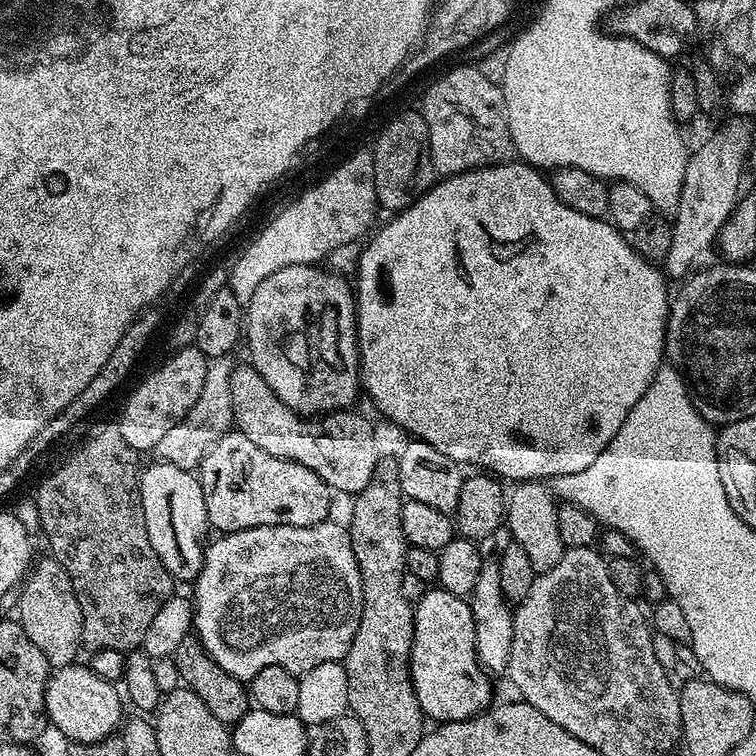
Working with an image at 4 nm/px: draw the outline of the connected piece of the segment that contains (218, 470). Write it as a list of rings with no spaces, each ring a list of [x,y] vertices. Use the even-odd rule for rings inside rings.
[[[241,432],[226,433],[206,454],[198,475],[208,523],[217,533],[227,534],[258,526],[301,528],[329,519],[334,493],[314,470],[293,460],[274,458],[266,454],[266,450],[258,450],[258,446]]]

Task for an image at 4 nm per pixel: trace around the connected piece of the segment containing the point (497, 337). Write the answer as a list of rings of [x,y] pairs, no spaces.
[[[501,162],[488,166],[487,168],[474,169],[471,172],[458,173],[456,176],[450,176],[433,183],[431,188],[418,197],[404,211],[399,211],[391,217],[393,219],[373,238],[372,244],[364,244],[360,249],[358,277],[360,276],[360,285],[357,283],[354,288],[356,298],[356,326],[358,329],[358,343],[360,346],[360,382],[363,391],[368,392],[370,399],[376,403],[376,408],[388,420],[393,420],[400,428],[405,428],[412,438],[425,440],[430,446],[442,450],[450,458],[454,458],[462,466],[468,464],[477,464],[477,469],[487,470],[505,481],[511,482],[548,482],[553,476],[565,476],[566,474],[578,474],[578,470],[586,470],[610,446],[614,434],[622,430],[622,422],[626,422],[626,414],[646,394],[646,386],[654,382],[656,371],[665,363],[666,353],[664,350],[664,335],[668,332],[668,309],[670,307],[670,291],[668,292],[669,281],[665,273],[653,261],[640,256],[632,247],[629,237],[621,232],[615,224],[604,218],[578,214],[578,210],[570,210],[558,197],[553,194],[551,183],[542,177],[541,169],[527,163]]]

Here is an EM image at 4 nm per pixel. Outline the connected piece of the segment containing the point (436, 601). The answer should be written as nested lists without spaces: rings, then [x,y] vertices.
[[[432,586],[415,601],[412,639],[412,685],[418,706],[432,722],[465,720],[493,703],[489,673],[475,652],[475,620],[465,597]]]

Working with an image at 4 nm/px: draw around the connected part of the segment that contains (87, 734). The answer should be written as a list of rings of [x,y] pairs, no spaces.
[[[75,662],[55,669],[48,677],[44,695],[51,727],[57,728],[62,735],[69,736],[69,741],[78,744],[98,742],[113,735],[121,727],[122,717],[125,715],[125,705],[118,688],[116,693],[116,688],[113,681],[103,680],[101,676],[94,674],[87,663]]]

